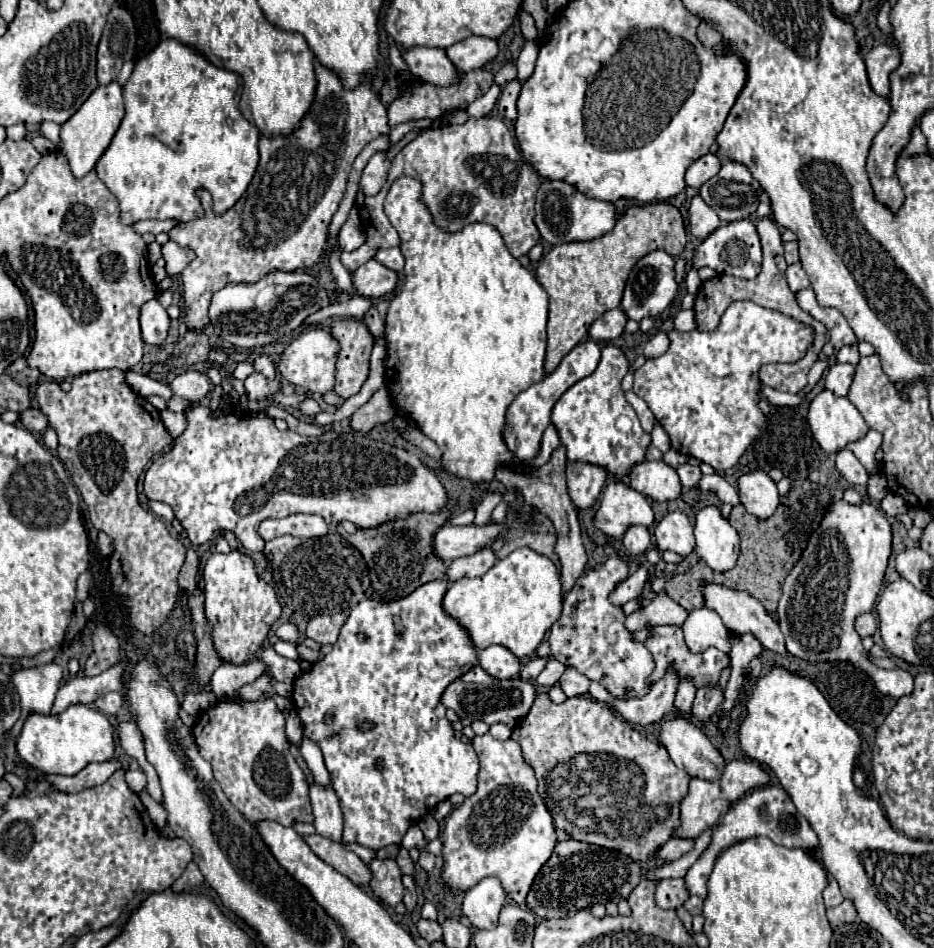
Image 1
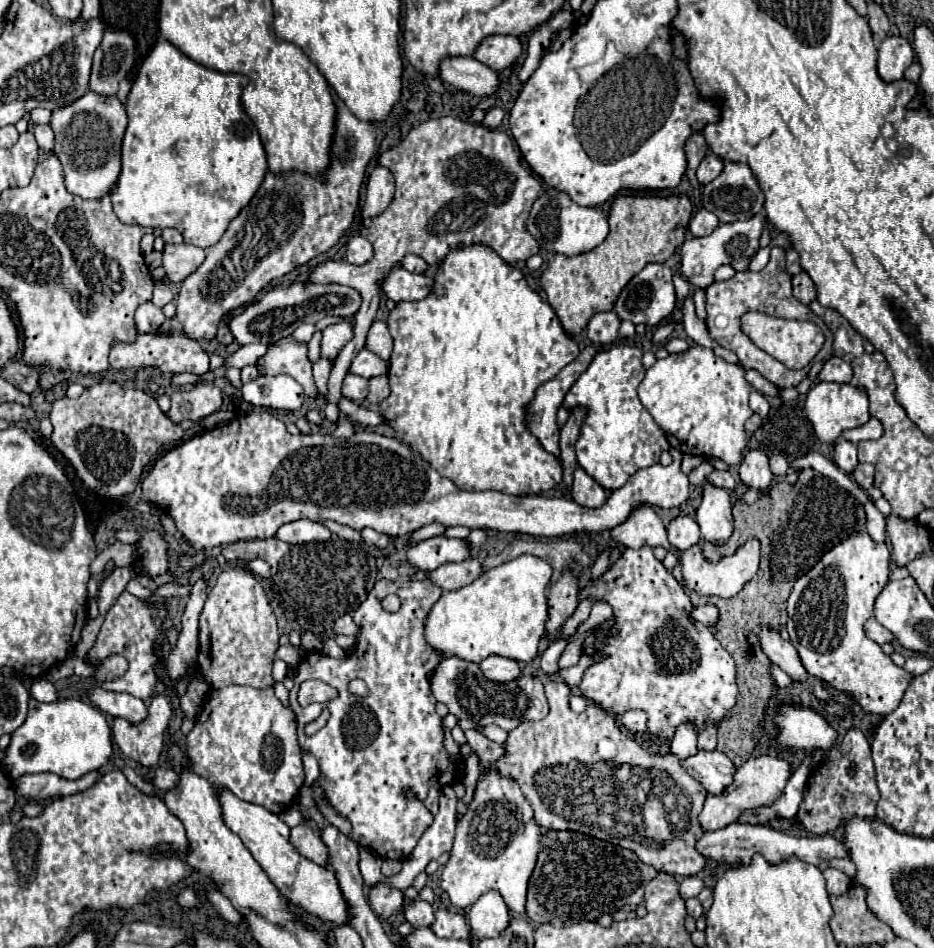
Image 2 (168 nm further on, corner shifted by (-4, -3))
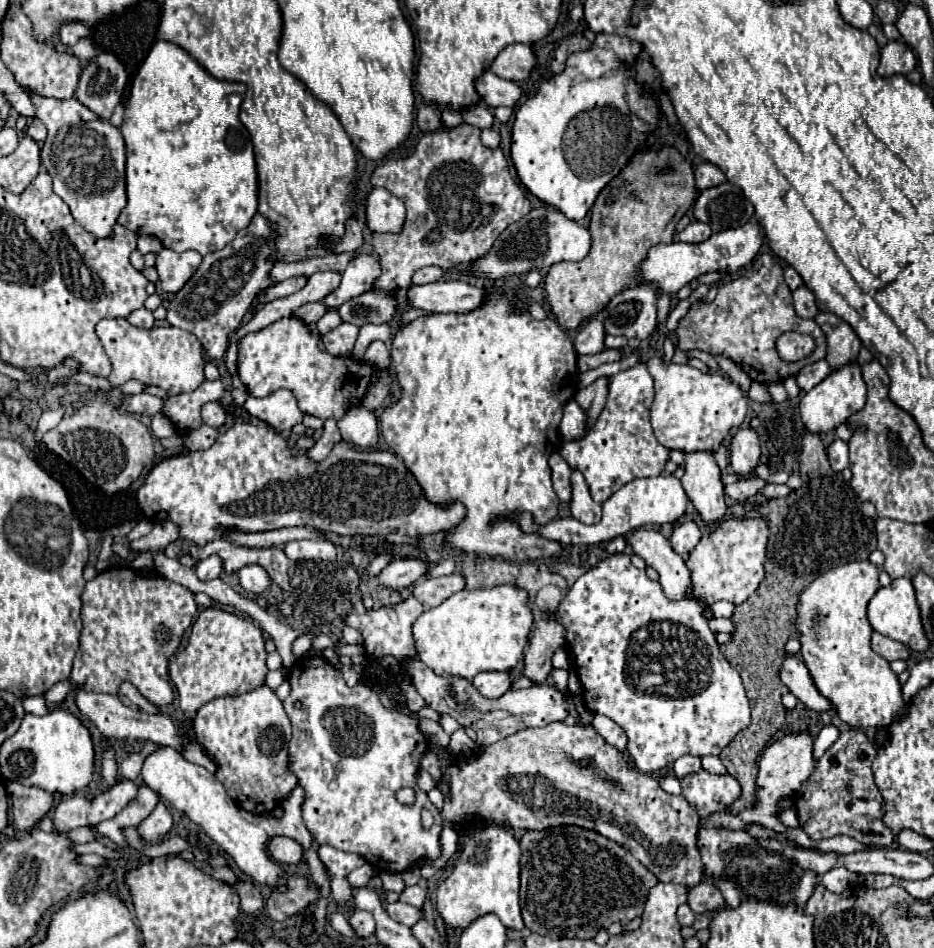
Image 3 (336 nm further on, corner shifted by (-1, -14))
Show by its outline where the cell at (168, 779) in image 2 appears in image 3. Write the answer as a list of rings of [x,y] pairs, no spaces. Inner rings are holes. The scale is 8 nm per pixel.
[[[257,687],[243,695],[211,699],[193,719],[195,741],[217,765],[215,777],[241,807],[253,805],[253,813],[269,813],[297,787],[297,777],[289,771],[291,723],[277,695],[267,687]]]

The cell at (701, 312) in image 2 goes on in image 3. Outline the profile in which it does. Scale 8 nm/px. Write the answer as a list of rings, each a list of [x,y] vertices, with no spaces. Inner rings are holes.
[[[715,355],[714,359],[718,363],[720,369],[728,375],[731,380],[735,381],[744,392],[749,390],[752,379],[741,369],[741,367],[722,355]]]

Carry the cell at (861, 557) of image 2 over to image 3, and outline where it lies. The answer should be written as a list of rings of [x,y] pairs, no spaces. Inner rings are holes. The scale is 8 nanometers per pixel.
[[[849,561],[825,575],[819,575],[797,603],[797,633],[803,663],[807,665],[817,691],[829,699],[851,727],[887,727],[905,707],[901,683],[891,671],[889,661],[871,649],[871,625],[867,605],[879,591],[879,567],[867,561]]]

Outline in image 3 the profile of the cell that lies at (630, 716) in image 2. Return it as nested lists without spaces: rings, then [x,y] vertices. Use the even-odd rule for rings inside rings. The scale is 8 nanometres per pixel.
[[[595,715],[593,727],[595,727],[595,731],[599,731],[599,735],[609,745],[617,747],[619,751],[625,751],[625,747],[627,747],[627,735],[625,735],[625,731],[617,723],[613,723],[611,719],[607,719],[605,715]]]

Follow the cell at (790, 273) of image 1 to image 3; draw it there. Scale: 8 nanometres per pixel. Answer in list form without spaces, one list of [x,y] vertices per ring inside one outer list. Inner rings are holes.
[[[805,285],[793,291],[793,305],[795,305],[795,313],[803,319],[813,319],[819,313],[815,307],[815,297]]]

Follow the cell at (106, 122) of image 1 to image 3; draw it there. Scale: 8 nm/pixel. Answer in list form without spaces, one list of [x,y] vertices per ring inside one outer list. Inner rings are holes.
[[[31,95],[37,117],[47,127],[41,161],[53,179],[53,191],[69,205],[73,219],[95,237],[111,235],[111,229],[127,203],[125,197],[125,141],[121,131],[101,119],[75,97],[67,101]]]

